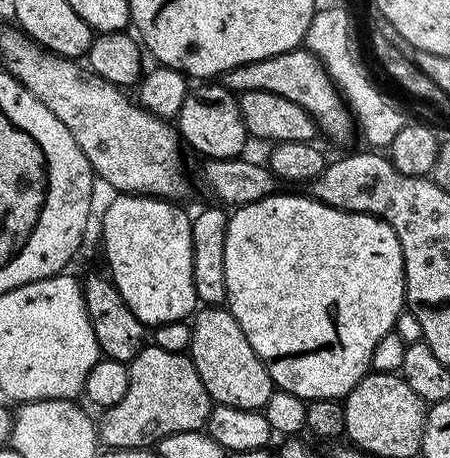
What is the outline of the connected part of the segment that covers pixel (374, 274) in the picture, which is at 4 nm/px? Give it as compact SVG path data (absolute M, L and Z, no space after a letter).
M281 191L274 196L267 196L258 202L241 204L228 217L226 230L226 307L233 318L242 326L242 334L246 334L246 342L258 354L258 358L266 366L273 385L286 390L305 402L318 398L340 400L347 396L349 390L369 371L374 346L378 346L381 338L386 338L388 332L396 327L396 319L406 308L404 295L404 255L398 240L398 234L385 220L377 216L362 214L361 212L347 212L338 210L334 206L326 206L322 202L312 199L311 195L291 196Z

